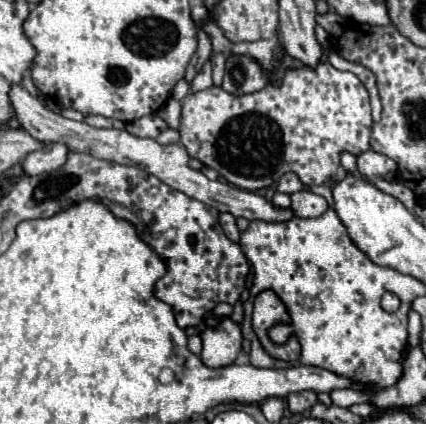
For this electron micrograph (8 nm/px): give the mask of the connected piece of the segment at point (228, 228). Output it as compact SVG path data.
M222 212L220 214L220 224L222 224L222 230L226 232L226 236L230 236L230 240L234 240L234 242L240 240L240 232L236 228L236 218L232 214Z

